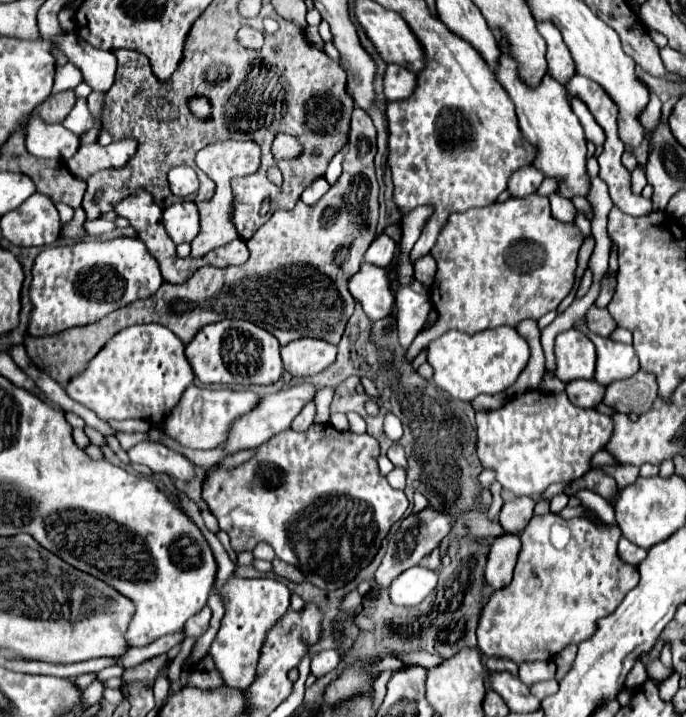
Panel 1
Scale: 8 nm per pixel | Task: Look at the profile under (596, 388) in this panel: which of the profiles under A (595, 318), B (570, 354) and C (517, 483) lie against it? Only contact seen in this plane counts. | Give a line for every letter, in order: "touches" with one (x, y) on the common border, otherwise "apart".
A: apart
B: touches (580, 378)
C: touches (576, 404)

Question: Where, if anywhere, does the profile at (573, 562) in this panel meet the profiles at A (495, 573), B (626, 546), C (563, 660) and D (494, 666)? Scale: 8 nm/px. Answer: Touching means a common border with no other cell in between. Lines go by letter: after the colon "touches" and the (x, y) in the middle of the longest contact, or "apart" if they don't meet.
A: touches (513, 568)
B: touches (620, 557)
C: touches (564, 649)
D: touches (503, 659)

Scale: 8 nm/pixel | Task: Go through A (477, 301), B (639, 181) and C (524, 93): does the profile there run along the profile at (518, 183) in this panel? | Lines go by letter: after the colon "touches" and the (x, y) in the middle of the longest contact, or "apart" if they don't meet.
A: touches (523, 196)
B: apart
C: touches (539, 169)

